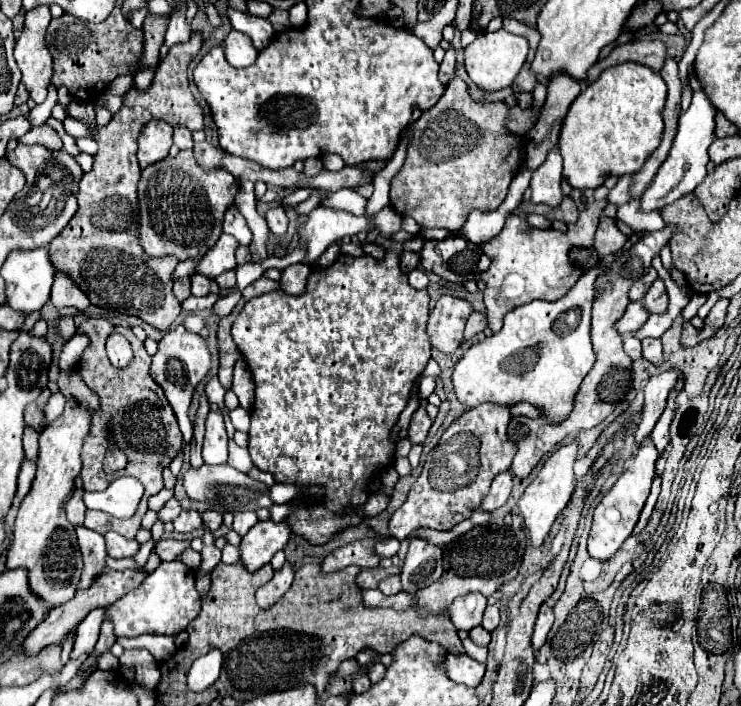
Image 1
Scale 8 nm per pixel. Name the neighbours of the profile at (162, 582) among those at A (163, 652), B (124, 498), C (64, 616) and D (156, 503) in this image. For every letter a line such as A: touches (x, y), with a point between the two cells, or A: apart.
A: touches (146, 633)
B: apart
C: touches (127, 592)
D: apart

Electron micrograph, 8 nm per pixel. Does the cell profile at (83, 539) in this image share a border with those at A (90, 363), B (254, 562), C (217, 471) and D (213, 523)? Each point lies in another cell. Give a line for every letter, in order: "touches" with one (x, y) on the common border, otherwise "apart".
A: touches (93, 530)
B: apart
C: apart
D: apart

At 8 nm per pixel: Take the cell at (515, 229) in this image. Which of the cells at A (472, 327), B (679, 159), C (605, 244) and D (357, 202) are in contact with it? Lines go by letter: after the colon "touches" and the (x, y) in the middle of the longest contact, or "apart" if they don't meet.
A: touches (486, 319)
B: apart
C: touches (596, 230)
D: apart

